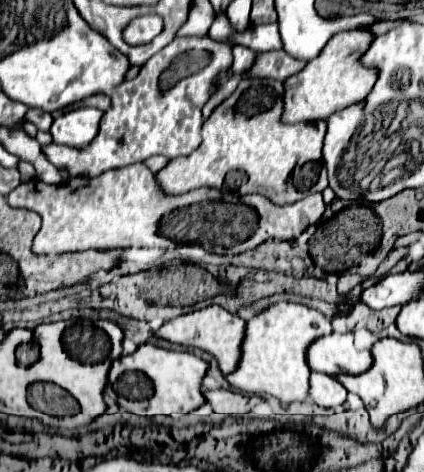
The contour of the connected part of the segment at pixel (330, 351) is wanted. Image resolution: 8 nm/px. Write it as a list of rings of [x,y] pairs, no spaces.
[[[332,332],[328,336],[316,338],[306,350],[306,364],[314,372],[322,374],[360,374],[370,368],[372,356],[368,350],[358,350],[354,346],[354,336],[350,332]]]

